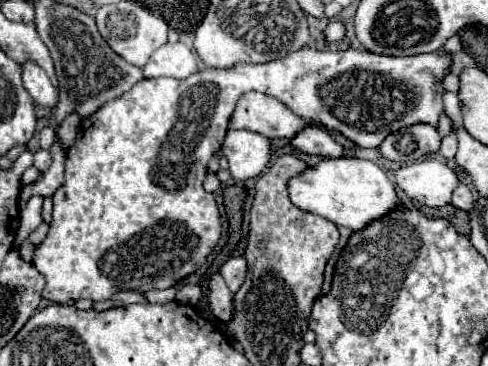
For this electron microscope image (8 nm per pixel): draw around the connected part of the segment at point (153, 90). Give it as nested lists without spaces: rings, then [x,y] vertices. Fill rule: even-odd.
[[[301,47],[299,51],[287,53],[285,57],[273,59],[269,63],[237,63],[229,69],[201,69],[199,73],[187,77],[187,79],[171,79],[171,77],[157,77],[157,79],[143,79],[137,85],[133,85],[129,91],[125,91],[123,95],[107,101],[99,111],[95,111],[91,117],[81,121],[81,127],[77,131],[77,139],[73,143],[73,147],[69,147],[67,151],[67,163],[65,163],[65,183],[55,191],[53,195],[53,221],[49,225],[49,233],[47,237],[37,245],[35,253],[33,253],[33,265],[35,269],[45,277],[45,289],[43,289],[43,297],[53,301],[53,303],[69,303],[77,301],[77,299],[91,299],[91,301],[105,301],[111,295],[119,293],[119,291],[151,291],[151,289],[169,289],[173,285],[177,285],[183,277],[191,275],[195,269],[199,269],[207,255],[213,251],[213,247],[217,245],[219,237],[221,237],[221,221],[219,221],[219,211],[215,205],[215,197],[211,193],[207,193],[201,183],[205,179],[207,173],[207,161],[213,157],[215,151],[219,151],[227,127],[229,127],[229,119],[235,111],[237,101],[241,99],[241,95],[249,93],[249,91],[259,91],[265,93],[269,97],[279,99],[283,105],[287,105],[287,109],[291,113],[295,113],[297,117],[311,121],[311,123],[319,123],[331,131],[341,133],[345,139],[349,139],[351,143],[359,145],[359,147],[379,147],[383,143],[383,139],[403,127],[415,125],[415,123],[429,123],[429,125],[437,125],[439,115],[443,111],[443,103],[437,101],[437,87],[443,79],[443,75],[447,73],[451,65],[451,57],[449,55],[437,55],[437,53],[425,53],[425,55],[413,55],[413,57],[389,57],[389,55],[377,55],[377,53],[369,53],[369,51],[357,51],[357,49],[347,49],[347,51],[329,51],[329,49],[309,49],[309,47]]]

